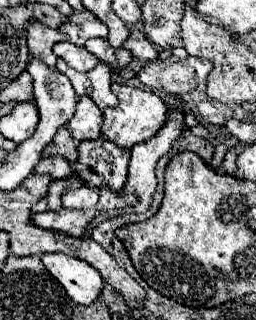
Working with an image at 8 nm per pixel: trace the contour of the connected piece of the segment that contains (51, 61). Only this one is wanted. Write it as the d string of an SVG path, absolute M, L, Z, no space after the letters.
M31 22L29 30L27 30L27 46L29 46L29 54L33 58L39 58L41 62L45 62L47 66L55 66L57 56L53 54L53 44L67 40L67 34L63 34L61 30L53 30L43 26L41 22Z

